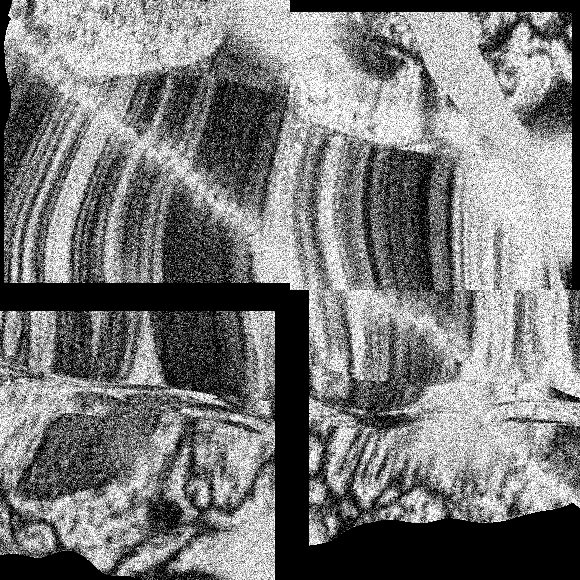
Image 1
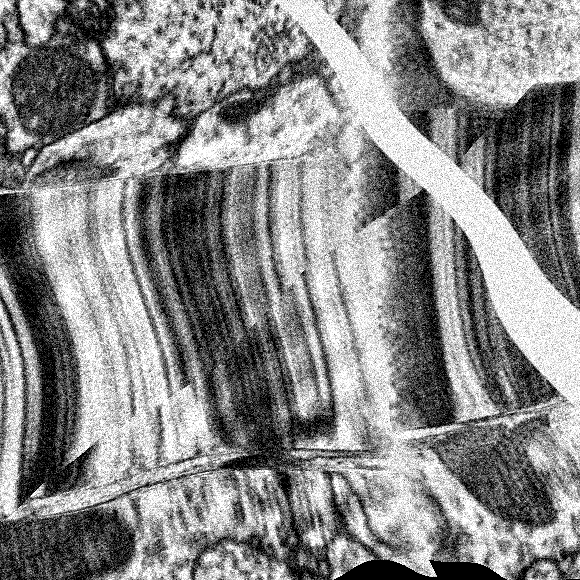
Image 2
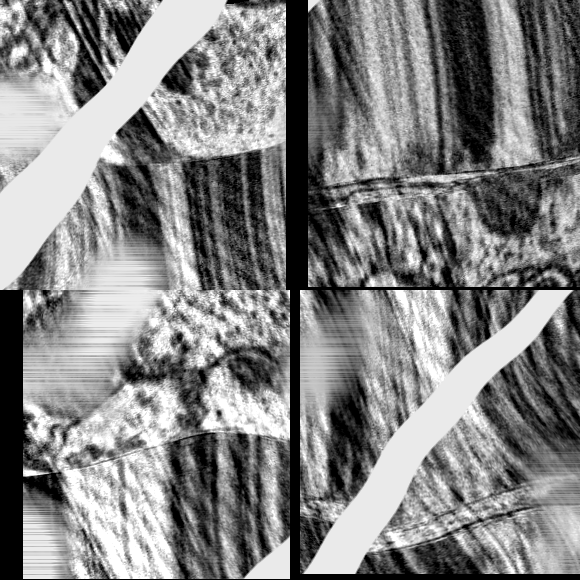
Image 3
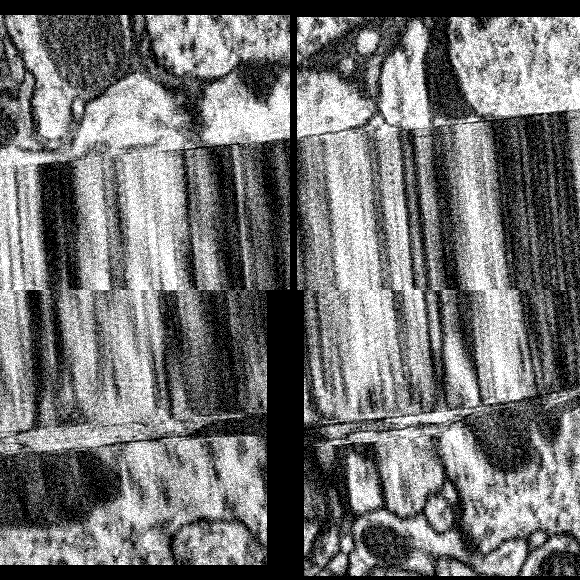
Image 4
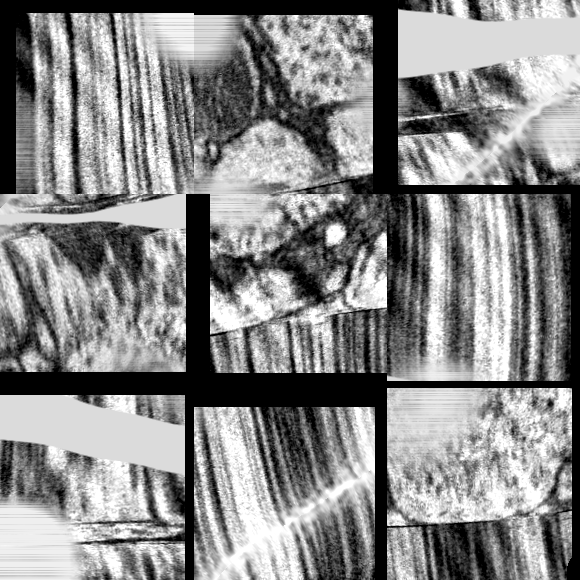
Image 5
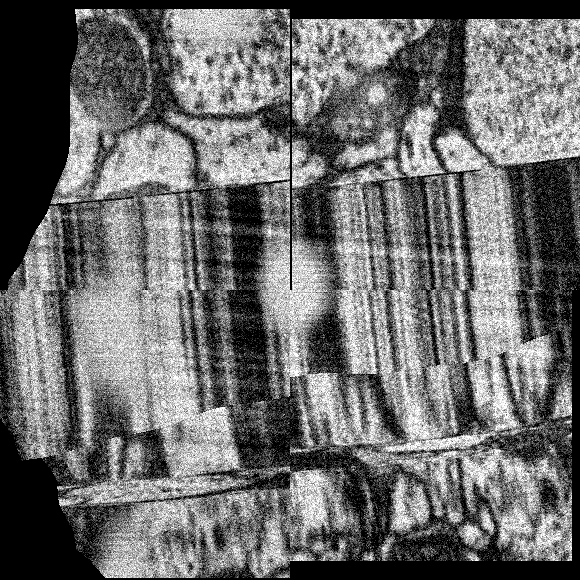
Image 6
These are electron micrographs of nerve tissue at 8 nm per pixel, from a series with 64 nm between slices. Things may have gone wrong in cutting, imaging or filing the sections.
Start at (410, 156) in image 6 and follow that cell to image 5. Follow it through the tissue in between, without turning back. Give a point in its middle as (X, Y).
(370, 289)

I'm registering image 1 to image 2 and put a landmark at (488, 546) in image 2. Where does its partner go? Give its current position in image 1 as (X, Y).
(114, 510)

